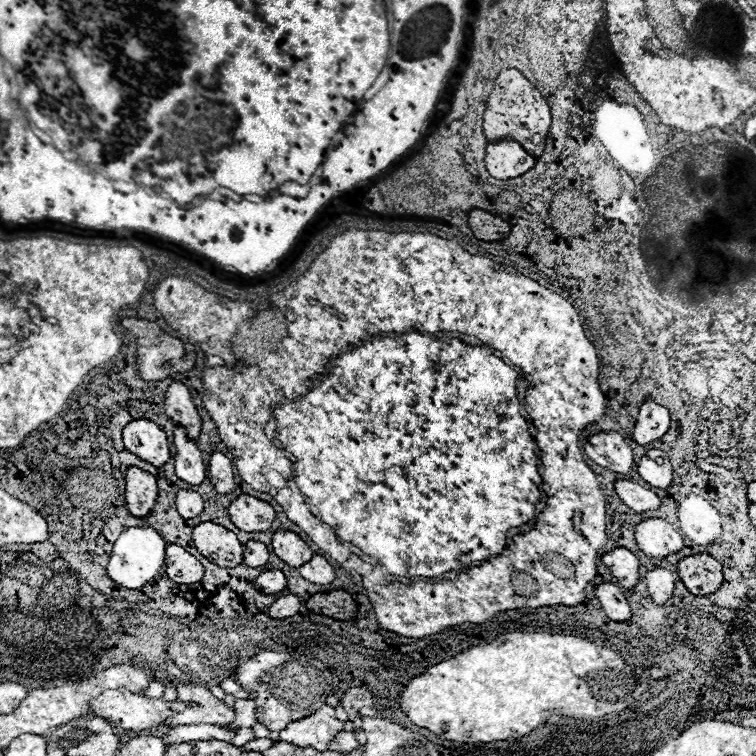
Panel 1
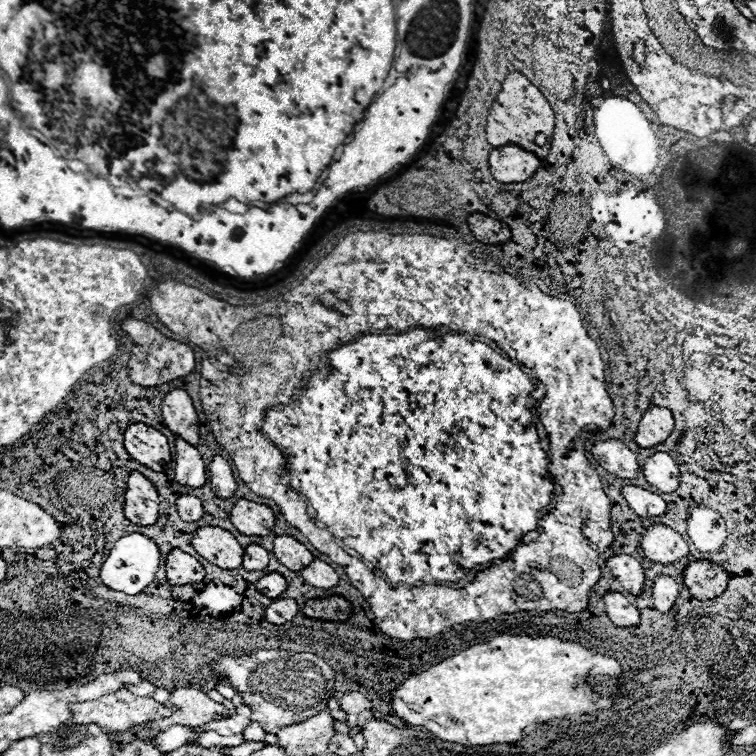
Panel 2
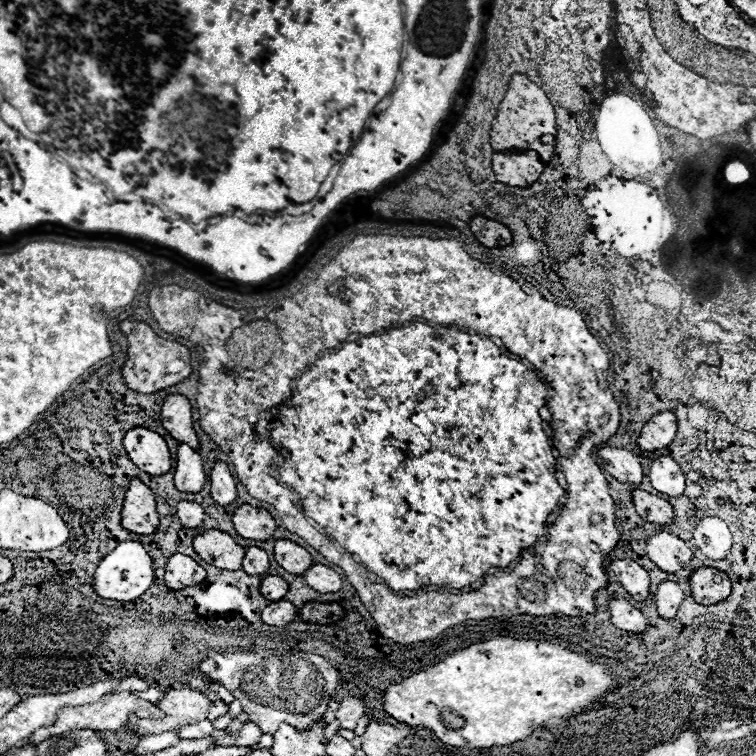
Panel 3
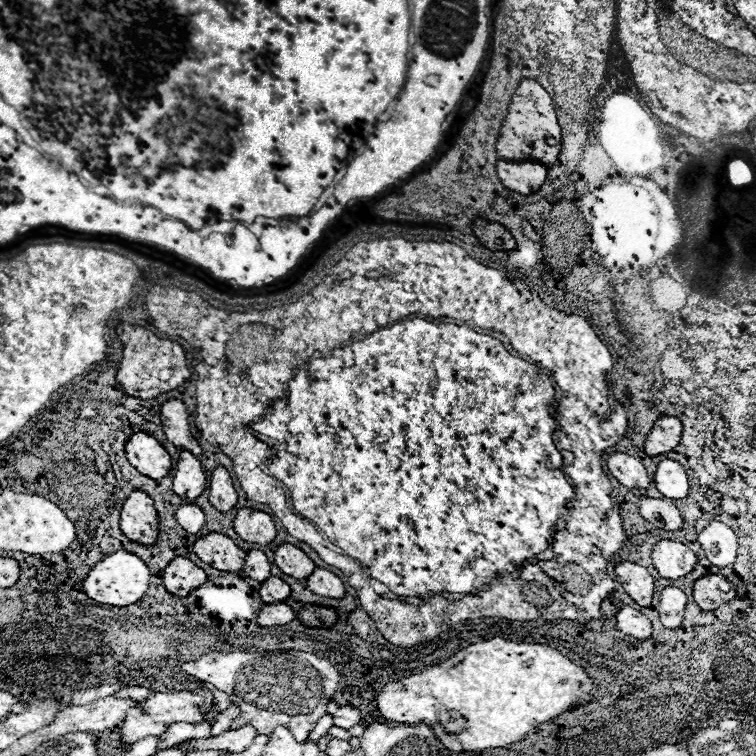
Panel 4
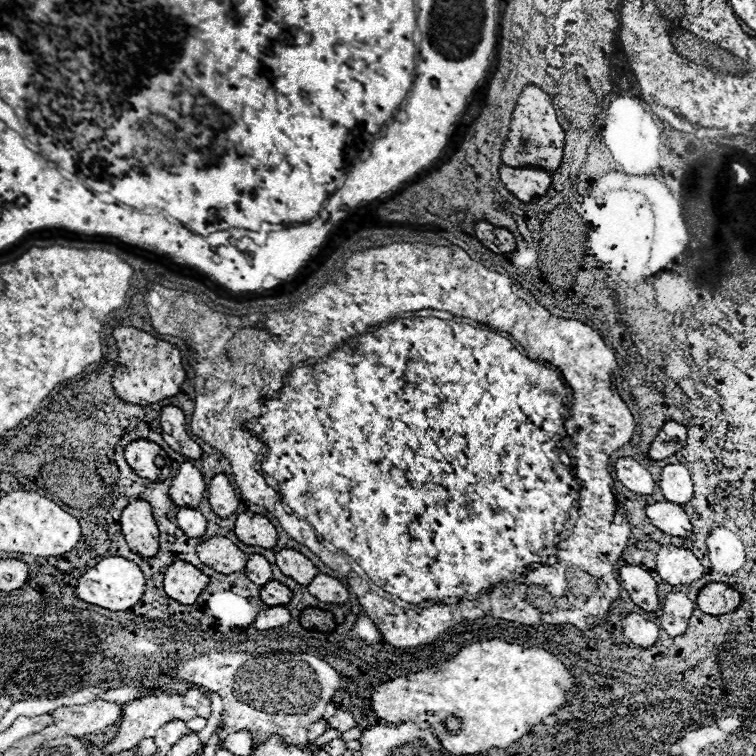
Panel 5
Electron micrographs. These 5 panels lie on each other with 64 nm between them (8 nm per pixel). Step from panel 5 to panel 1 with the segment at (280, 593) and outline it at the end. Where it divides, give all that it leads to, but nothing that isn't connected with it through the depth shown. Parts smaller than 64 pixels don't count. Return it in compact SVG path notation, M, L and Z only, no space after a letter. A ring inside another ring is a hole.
M268 570L256 578L256 588L264 594L278 594L286 588L286 576L280 570Z

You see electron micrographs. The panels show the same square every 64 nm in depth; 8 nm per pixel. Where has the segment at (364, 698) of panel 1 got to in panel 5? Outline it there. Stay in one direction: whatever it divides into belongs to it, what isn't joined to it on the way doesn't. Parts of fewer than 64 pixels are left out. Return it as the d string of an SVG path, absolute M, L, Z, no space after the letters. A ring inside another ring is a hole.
M338 710L332 718L328 718L328 730L336 730L340 734L348 732L354 726L356 726L356 720L352 718L350 712L344 712L344 710Z

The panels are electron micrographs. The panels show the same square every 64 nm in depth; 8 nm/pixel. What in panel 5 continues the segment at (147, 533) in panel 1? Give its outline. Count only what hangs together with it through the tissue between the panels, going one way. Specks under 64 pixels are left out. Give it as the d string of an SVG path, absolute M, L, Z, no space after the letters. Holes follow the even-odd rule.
M110 556L110 558L104 558L102 562L98 562L94 568L90 568L76 584L76 596L88 604L94 604L94 606L100 606L100 608L106 608L106 610L112 610L112 612L124 612L128 608L132 608L144 594L144 574L140 572L140 568L122 558L122 556Z

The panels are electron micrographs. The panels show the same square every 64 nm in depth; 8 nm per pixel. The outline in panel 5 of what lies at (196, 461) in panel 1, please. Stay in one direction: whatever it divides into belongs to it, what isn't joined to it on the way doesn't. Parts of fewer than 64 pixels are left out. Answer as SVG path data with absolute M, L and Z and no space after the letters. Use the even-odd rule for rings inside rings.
M184 462L170 484L170 500L176 508L198 508L206 490L200 470L192 462Z

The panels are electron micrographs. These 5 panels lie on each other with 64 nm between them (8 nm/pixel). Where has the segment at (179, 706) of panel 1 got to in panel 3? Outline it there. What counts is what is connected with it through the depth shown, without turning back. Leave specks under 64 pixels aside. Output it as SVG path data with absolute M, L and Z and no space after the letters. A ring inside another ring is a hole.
M120 692L120 694L106 694L102 696L98 702L92 702L92 704L82 704L82 706L68 706L68 708L62 708L58 712L58 718L52 726L48 728L40 728L36 730L32 736L24 738L24 742L20 742L20 746L24 744L34 744L38 746L38 742L44 742L52 736L60 736L68 730L98 730L98 732L106 732L106 730L120 730L126 726L128 722L128 714L130 712L136 712L140 718L150 718L150 716L160 716L160 710L152 704L152 702L146 702L146 700L140 700L138 696L130 694L130 692Z

